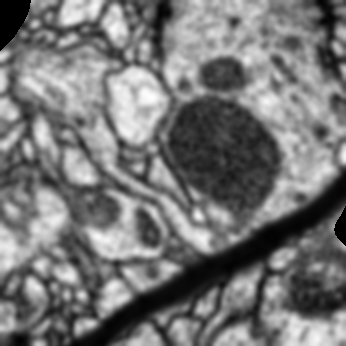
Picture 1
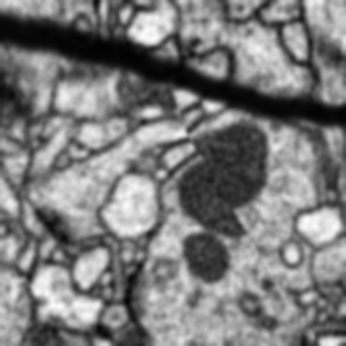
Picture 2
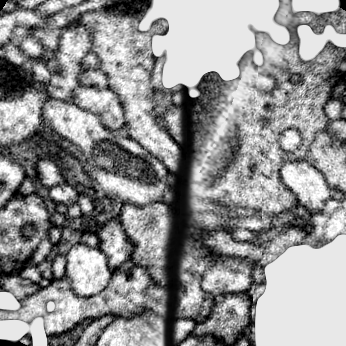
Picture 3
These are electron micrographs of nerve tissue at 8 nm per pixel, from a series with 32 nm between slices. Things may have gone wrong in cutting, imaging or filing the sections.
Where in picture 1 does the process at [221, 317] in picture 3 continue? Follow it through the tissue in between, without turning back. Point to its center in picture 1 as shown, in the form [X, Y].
[240, 296]

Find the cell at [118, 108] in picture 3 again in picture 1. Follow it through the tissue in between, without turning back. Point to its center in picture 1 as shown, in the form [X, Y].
[78, 169]

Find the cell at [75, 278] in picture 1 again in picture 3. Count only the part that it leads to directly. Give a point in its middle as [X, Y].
[66, 193]

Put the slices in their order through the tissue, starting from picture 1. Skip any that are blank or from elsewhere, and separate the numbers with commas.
1, 2, 3

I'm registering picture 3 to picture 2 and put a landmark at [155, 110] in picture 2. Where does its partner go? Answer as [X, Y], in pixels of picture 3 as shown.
[135, 150]

